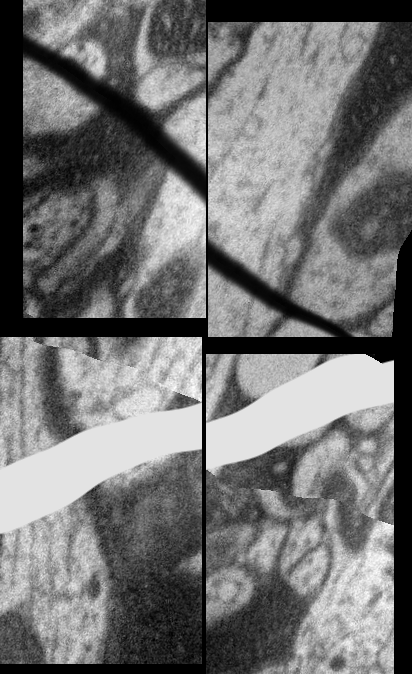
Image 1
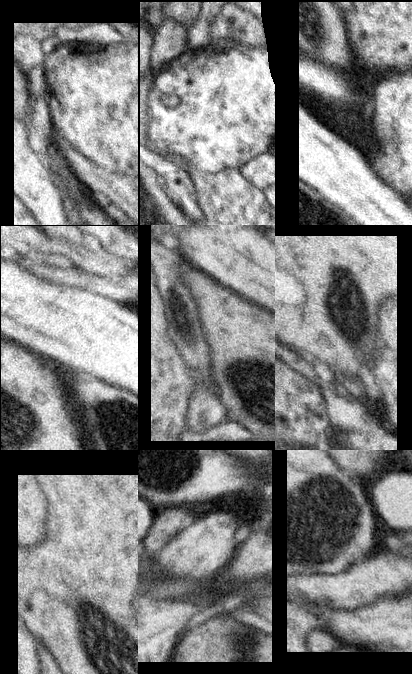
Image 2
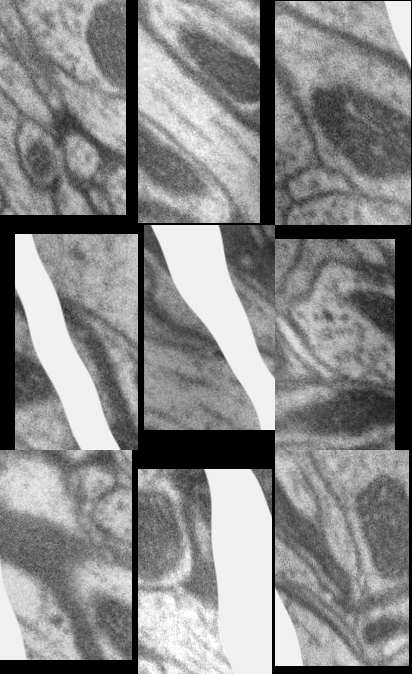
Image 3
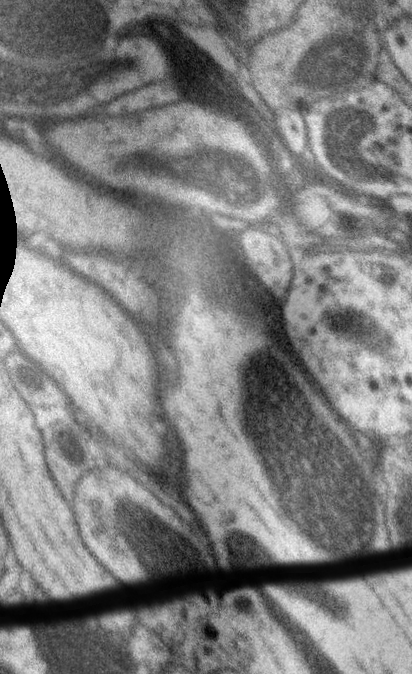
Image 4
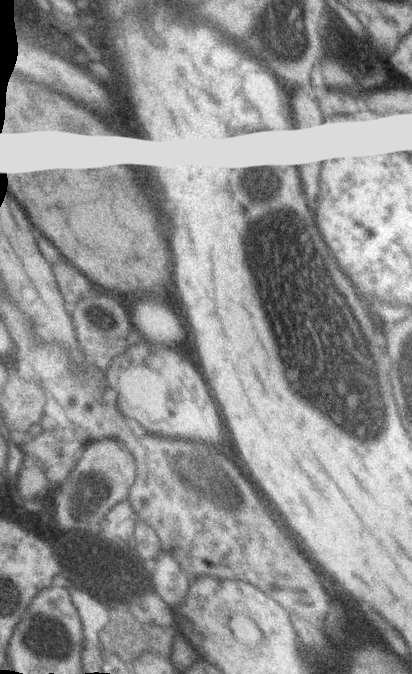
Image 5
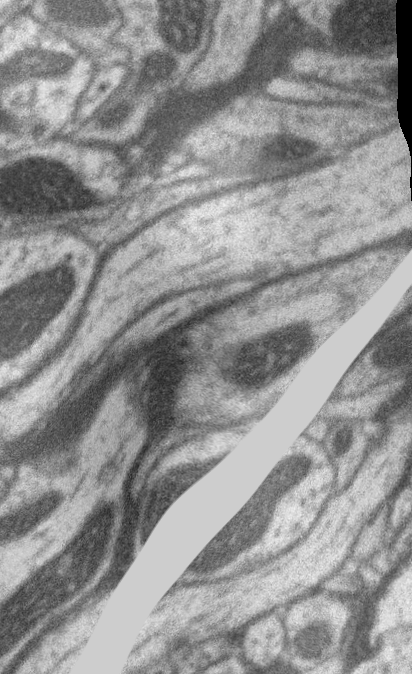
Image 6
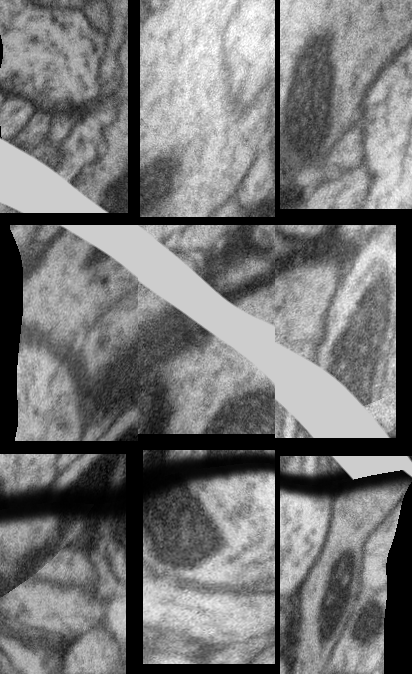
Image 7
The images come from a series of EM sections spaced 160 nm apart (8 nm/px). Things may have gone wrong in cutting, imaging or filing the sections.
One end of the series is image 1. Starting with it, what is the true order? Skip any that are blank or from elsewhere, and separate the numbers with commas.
1, 5, 4, 6, 3, 2, 7

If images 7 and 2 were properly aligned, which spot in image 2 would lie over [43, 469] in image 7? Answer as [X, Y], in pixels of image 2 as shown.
[356, 194]

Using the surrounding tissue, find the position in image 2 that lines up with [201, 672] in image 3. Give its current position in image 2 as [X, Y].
[382, 647]

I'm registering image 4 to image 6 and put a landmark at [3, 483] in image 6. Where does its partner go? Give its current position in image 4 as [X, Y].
[385, 539]

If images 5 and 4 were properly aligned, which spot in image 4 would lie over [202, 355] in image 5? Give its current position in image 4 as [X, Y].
[182, 492]

